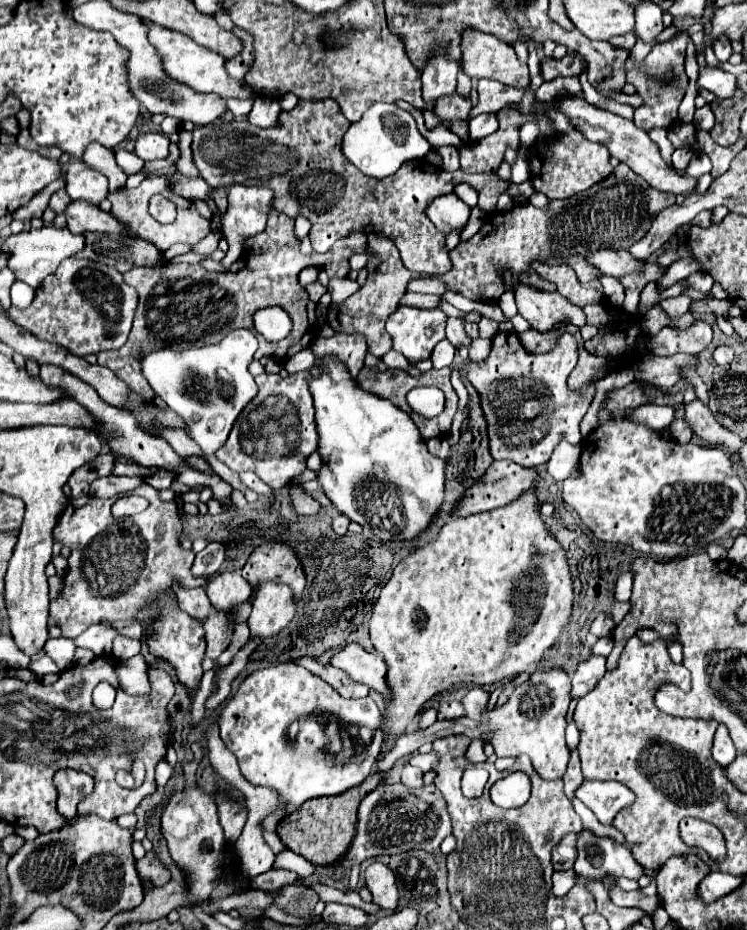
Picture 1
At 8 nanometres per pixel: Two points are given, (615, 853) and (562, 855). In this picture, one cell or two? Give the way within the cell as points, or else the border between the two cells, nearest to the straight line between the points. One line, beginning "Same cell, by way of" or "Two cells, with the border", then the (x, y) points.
Two cells, with the border (573, 870), (576, 859), (578, 858), (577, 840), (579, 839), (579, 837), (577, 836), (577, 832)

